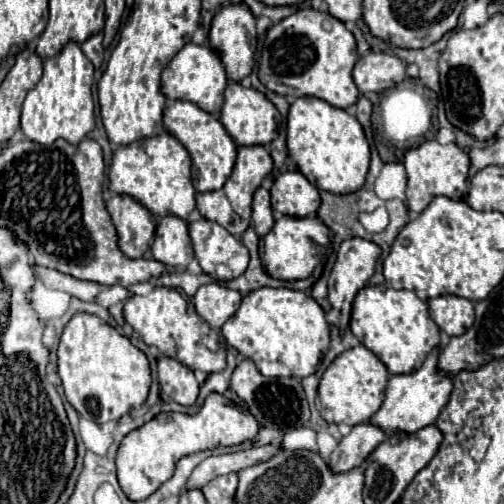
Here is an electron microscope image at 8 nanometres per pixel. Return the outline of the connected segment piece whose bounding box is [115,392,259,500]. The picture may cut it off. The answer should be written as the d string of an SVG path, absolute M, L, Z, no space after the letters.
M215 392L205 398L197 414L159 412L141 428L129 432L117 450L115 464L121 490L129 500L145 500L173 476L179 458L199 450L211 450L217 446L235 446L255 438L257 432L259 424L247 408L233 404L223 394Z

